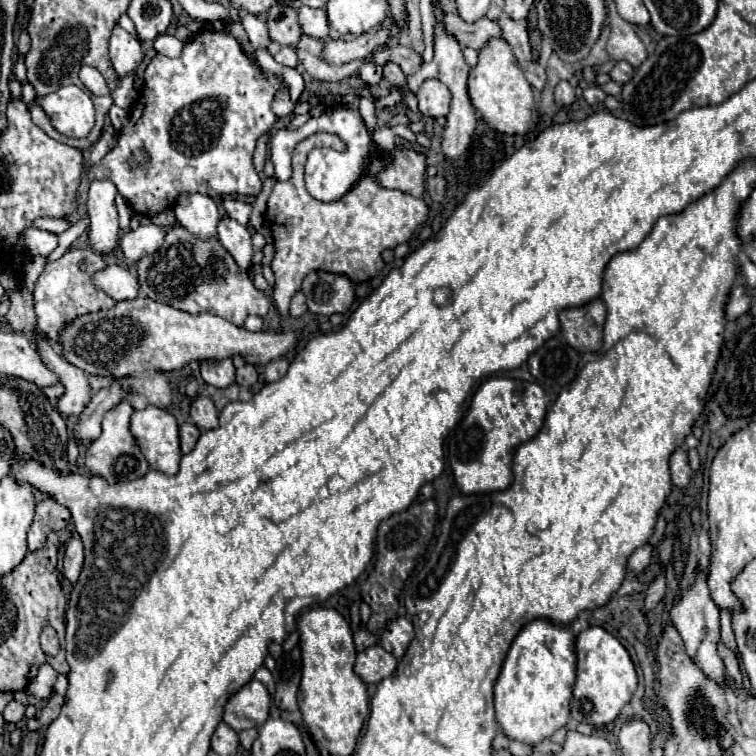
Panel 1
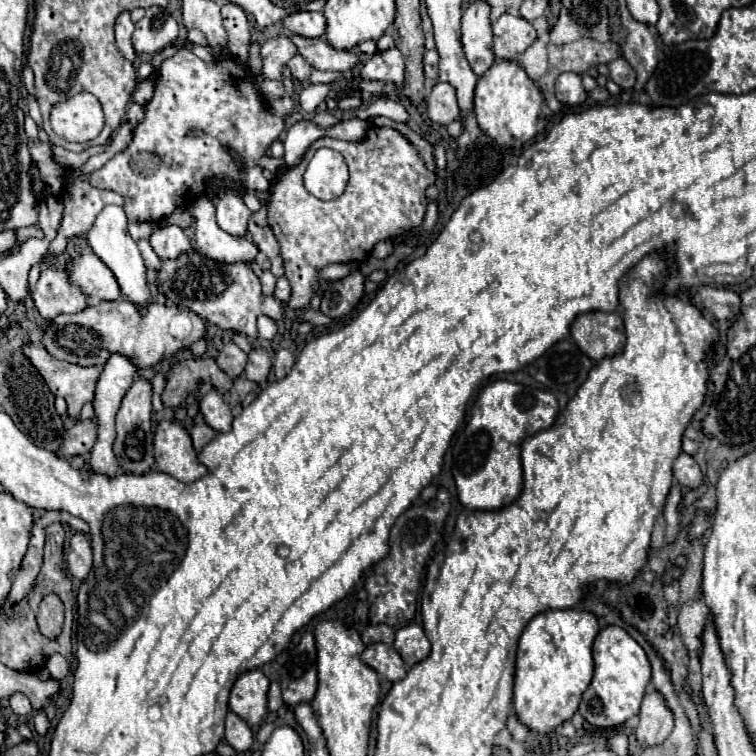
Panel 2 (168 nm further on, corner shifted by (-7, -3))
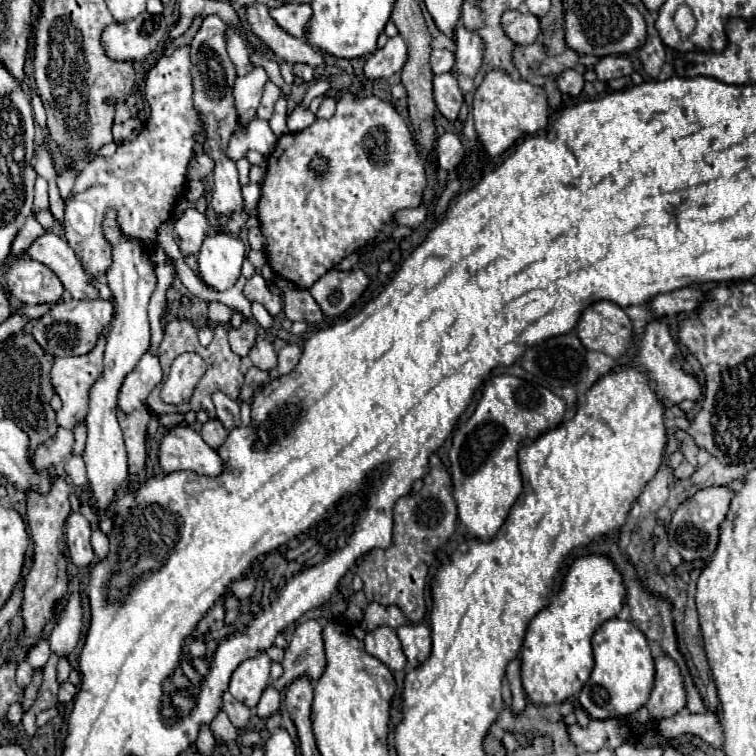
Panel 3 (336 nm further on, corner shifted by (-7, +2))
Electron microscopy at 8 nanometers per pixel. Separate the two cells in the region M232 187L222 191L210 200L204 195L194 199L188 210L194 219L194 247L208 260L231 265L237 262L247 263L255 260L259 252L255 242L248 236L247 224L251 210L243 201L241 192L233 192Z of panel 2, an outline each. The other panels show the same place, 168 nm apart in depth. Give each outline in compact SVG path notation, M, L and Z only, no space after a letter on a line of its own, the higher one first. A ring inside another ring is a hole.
M232 187L222 191L214 198L216 221L221 229L234 236L248 236L247 224L250 221L251 210L243 201L241 192L233 192Z
M201 195L188 210L194 219L194 247L201 256L224 265L255 260L259 250L249 236L234 236L218 226L213 200Z

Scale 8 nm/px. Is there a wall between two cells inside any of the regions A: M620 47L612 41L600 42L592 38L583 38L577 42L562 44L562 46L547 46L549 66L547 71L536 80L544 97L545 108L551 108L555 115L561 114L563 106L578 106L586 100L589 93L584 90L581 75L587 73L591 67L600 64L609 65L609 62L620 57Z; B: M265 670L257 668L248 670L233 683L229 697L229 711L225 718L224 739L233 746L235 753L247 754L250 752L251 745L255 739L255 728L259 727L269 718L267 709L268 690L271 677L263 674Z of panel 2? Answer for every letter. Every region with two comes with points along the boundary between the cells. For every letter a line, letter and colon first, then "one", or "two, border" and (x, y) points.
A: two, border (580, 75), (573, 71), (567, 71), (561, 73), (556, 78), (554, 95), (563, 105)
B: two, border (229, 709), (242, 718), (254, 728)

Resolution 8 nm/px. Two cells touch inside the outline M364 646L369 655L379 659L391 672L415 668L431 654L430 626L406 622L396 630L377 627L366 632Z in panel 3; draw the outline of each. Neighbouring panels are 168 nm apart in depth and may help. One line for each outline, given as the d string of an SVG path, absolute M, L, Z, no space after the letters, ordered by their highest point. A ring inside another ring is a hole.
M406 622L396 629L397 637L405 653L407 669L418 667L431 654L432 639L430 626L421 622Z
M377 627L367 631L364 638L365 651L384 663L391 672L407 669L407 658L401 648L397 632L391 627Z

